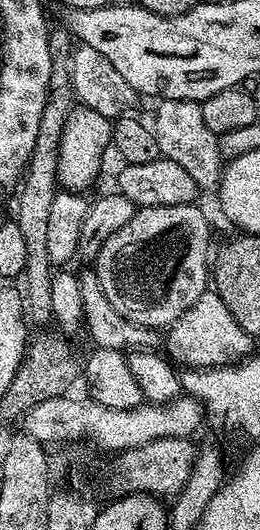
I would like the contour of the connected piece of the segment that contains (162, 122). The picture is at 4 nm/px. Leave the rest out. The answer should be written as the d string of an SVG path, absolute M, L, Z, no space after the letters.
M161 99L157 103L158 111L154 114L152 129L156 136L156 144L160 144L162 157L168 160L176 160L180 168L186 172L198 185L199 191L213 191L222 181L224 159L218 147L218 135L208 128L204 122L204 112L200 102L192 100L168 100Z

